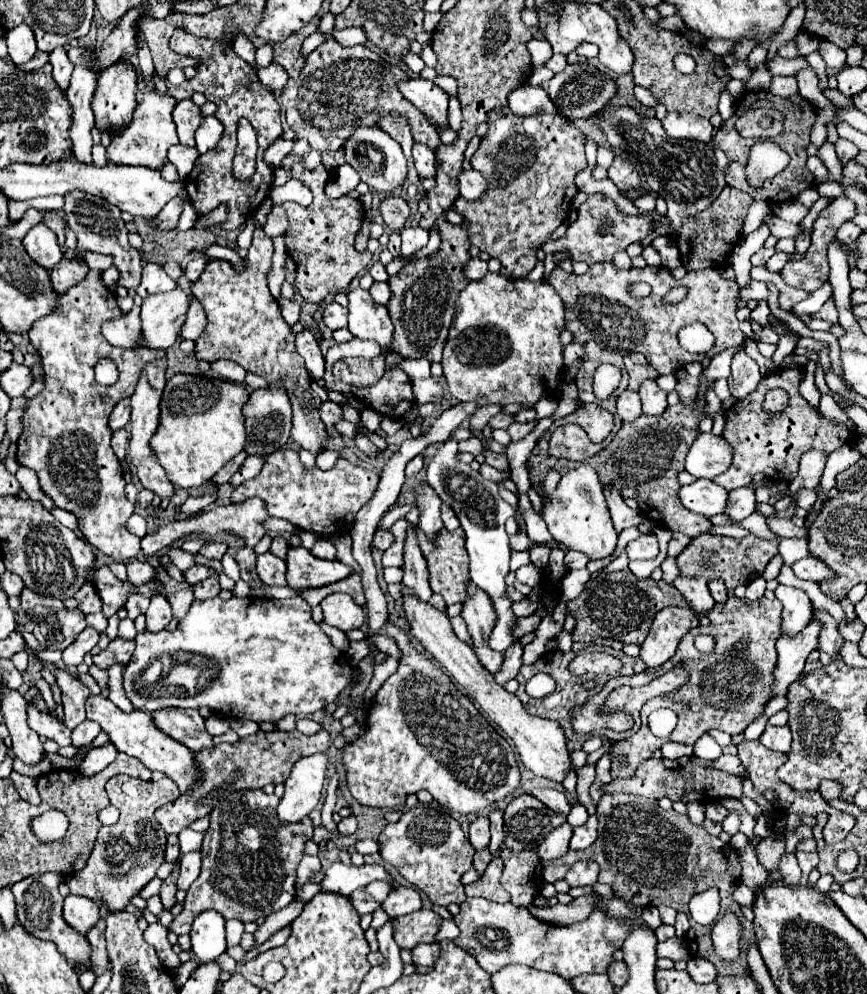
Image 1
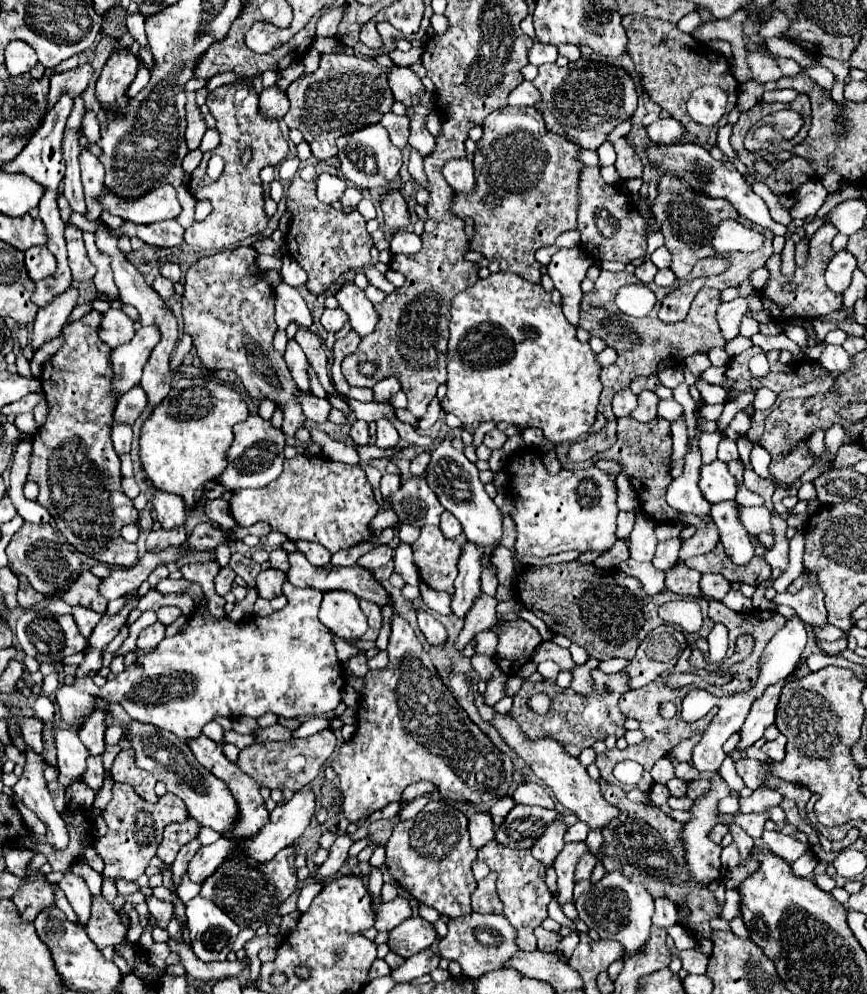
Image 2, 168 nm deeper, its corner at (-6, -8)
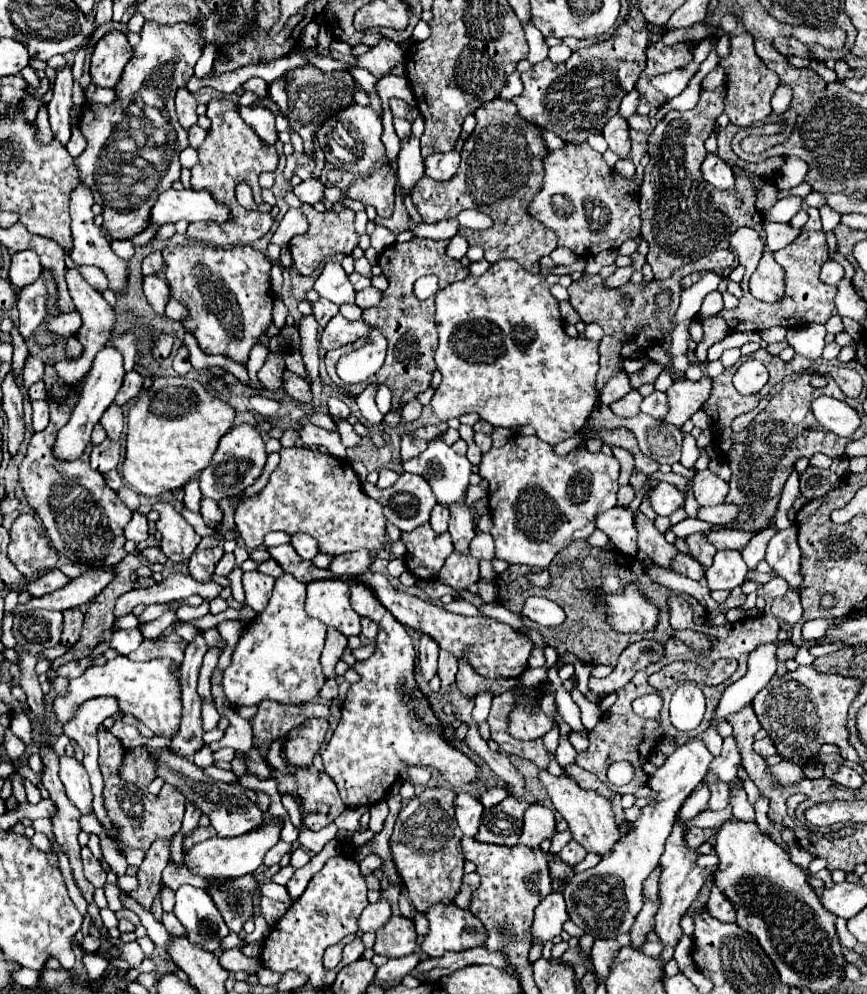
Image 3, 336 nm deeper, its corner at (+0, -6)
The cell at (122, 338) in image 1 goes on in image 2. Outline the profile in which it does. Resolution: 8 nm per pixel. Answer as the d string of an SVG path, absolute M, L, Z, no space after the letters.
M110 309L104 313L102 325L100 325L100 339L108 343L112 349L128 343L134 337L134 321L120 309Z

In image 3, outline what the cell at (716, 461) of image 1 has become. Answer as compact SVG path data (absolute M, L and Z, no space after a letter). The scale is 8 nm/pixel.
M708 469L696 471L692 481L692 493L700 505L720 505L728 493L728 483Z

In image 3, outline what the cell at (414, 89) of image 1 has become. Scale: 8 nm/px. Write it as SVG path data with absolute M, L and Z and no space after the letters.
M384 37L376 43L376 47L370 47L368 53L358 57L354 65L370 71L376 79L380 79L380 77L388 75L388 71L396 63L402 63L402 61L404 61L404 51L398 47L398 43Z

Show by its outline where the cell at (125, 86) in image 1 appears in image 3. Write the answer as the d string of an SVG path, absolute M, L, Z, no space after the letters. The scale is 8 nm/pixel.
M110 31L106 33L92 51L92 63L90 63L90 75L92 81L98 87L116 87L116 81L120 81L120 73L124 65L132 57L132 47L122 31Z

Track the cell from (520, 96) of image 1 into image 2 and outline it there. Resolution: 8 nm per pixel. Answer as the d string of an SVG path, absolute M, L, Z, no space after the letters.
M524 81L522 85L518 85L508 95L508 105L516 105L516 107L536 107L536 103L540 103L540 99L542 99L542 95L534 87L534 83Z

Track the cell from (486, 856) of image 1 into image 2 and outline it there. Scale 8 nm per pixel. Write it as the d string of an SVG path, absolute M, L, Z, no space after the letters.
M490 841L486 847L478 849L478 859L498 873L496 889L500 899L506 903L504 907L506 919L518 931L518 947L522 947L522 951L534 951L536 949L534 929L546 919L548 903L552 897L552 893L546 887L546 867L542 867L542 863L538 863L538 859L532 857L530 849L508 849L508 847L502 849L498 841Z

